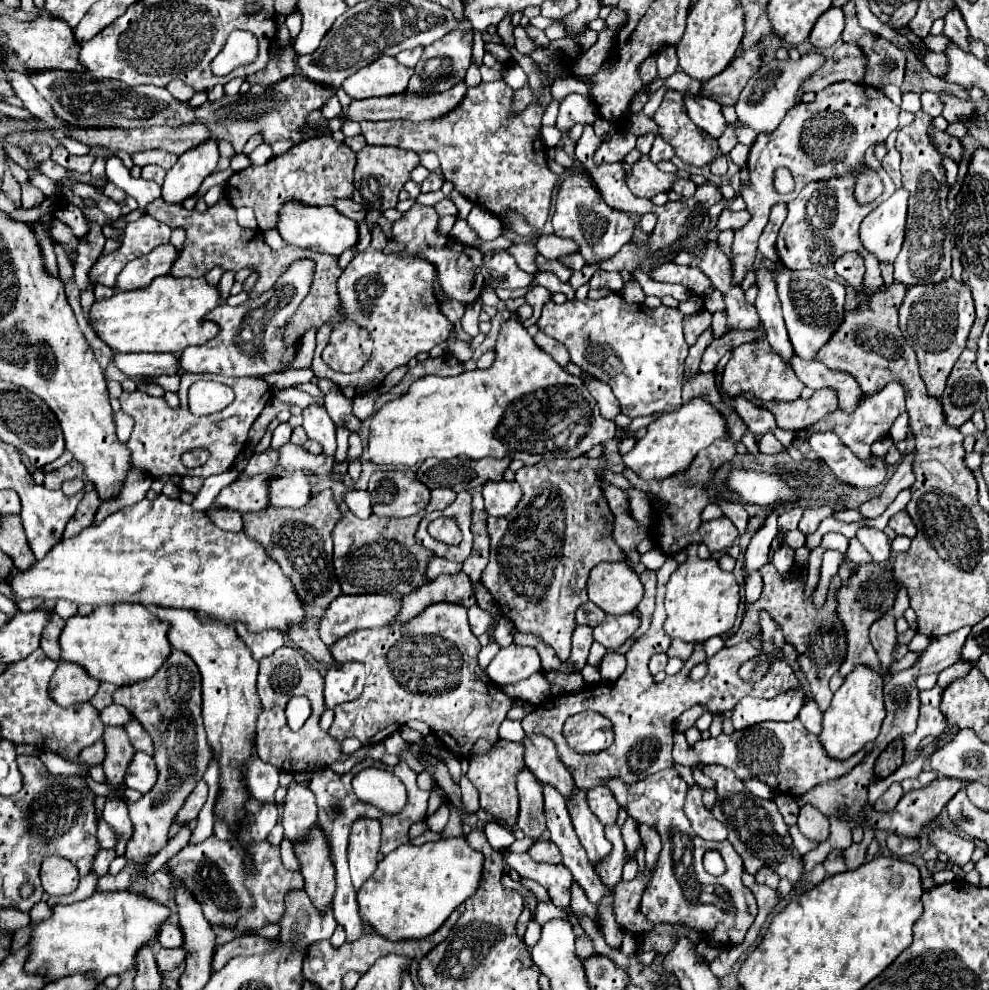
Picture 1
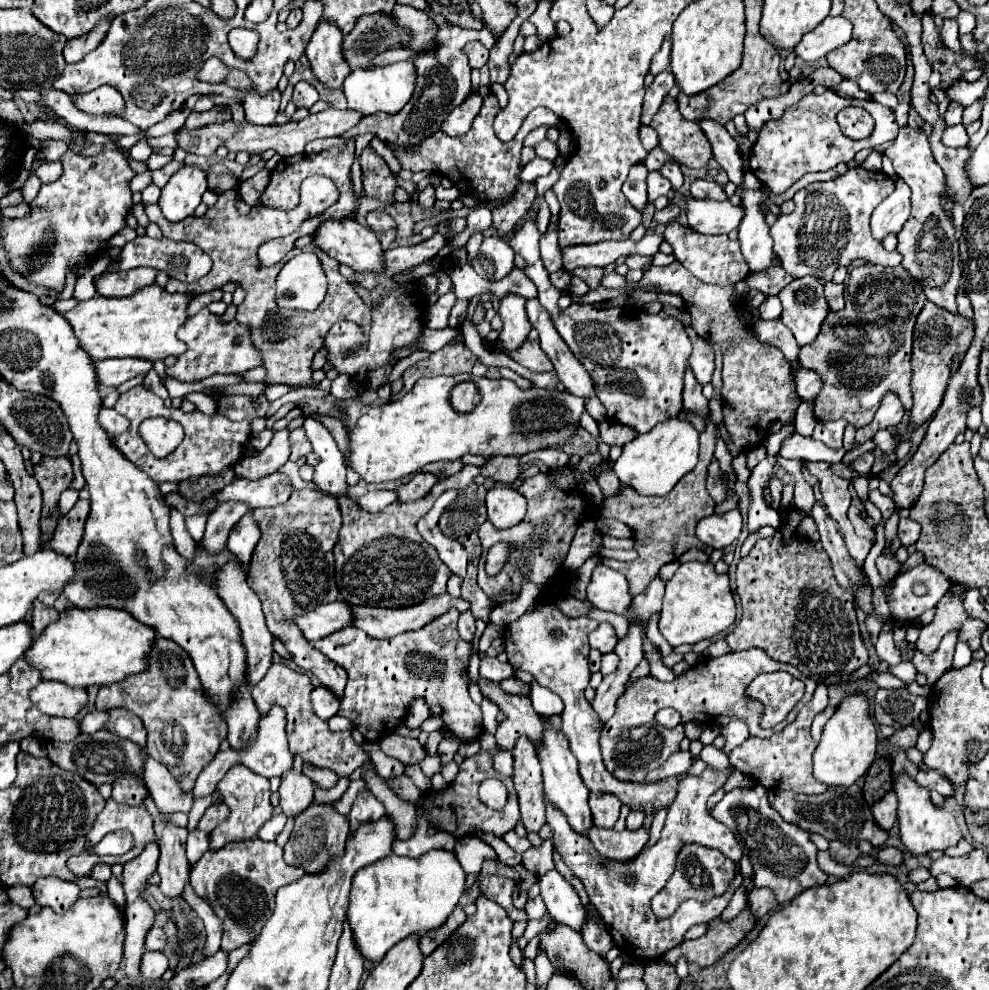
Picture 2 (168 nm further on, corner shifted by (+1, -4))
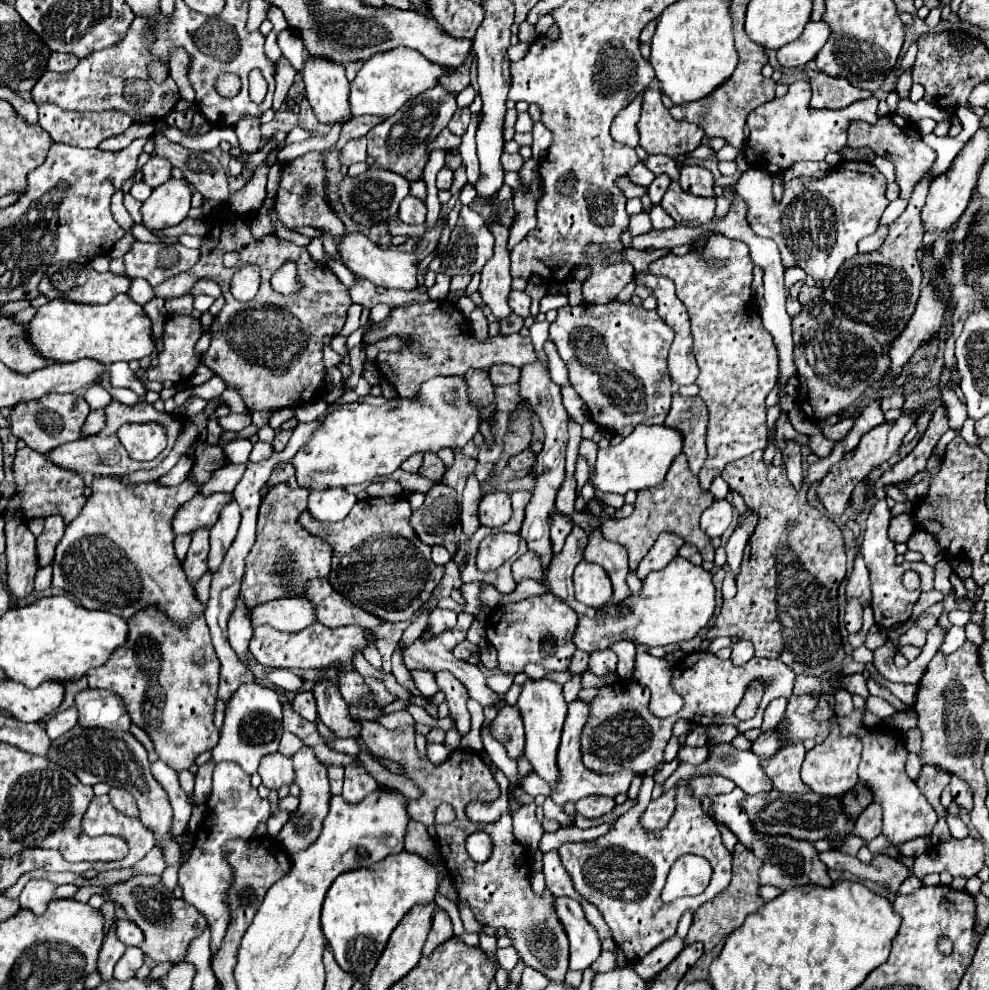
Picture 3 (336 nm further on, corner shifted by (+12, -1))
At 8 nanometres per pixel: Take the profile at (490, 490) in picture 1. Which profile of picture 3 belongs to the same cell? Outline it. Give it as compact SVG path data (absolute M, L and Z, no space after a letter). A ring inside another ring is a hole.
M489 493L479 503L479 521L485 527L501 527L511 517L511 497L509 493Z

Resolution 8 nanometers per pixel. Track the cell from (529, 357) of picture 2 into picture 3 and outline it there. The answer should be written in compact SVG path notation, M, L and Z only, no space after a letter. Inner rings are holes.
M451 301L409 303L403 307L397 307L391 311L391 315L385 321L373 325L365 333L365 343L373 345L375 341L381 341L391 335L415 339L413 343L409 343L407 347L403 347L397 353L379 353L377 355L377 365L379 365L381 373L403 399L415 399L419 395L421 383L427 381L429 377L437 377L437 375L465 377L465 373L469 369L489 371L497 363L511 363L515 367L521 367L525 363L535 361L535 349L533 349L531 339L523 337L519 333L513 333L507 337L497 335L497 337L489 337L487 341L479 343L473 337L467 319L461 315L457 305Z

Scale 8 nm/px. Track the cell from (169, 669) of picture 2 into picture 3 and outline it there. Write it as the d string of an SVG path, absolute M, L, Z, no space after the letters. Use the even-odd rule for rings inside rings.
M149 605L137 611L131 619L127 619L127 625L127 641L111 653L105 665L87 671L89 687L117 693L125 701L131 721L153 739L159 759L171 765L175 771L189 769L201 753L213 749L219 741L219 729L213 725L213 711L219 687L219 659L211 645L205 617L201 615L193 619L189 625L181 625L171 621L155 605Z

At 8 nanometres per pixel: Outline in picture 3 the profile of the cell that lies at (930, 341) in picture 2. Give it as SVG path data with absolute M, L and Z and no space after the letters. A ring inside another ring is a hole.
M901 415L899 421L895 423L883 423L875 429L871 429L867 435L861 437L861 443L855 447L853 451L853 457L851 459L841 459L839 463L835 463L829 473L821 479L819 487L817 487L817 499L823 503L823 507L827 509L827 513L831 517L837 517L841 515L845 509L847 509L847 501L851 497L851 489L861 481L865 479L875 467L879 467L881 463L885 463L903 443L903 437L907 435L907 431L911 429L911 425L915 423L915 417L913 415Z

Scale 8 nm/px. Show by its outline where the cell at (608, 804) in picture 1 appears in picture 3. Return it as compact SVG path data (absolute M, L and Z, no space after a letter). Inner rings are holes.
M585 797L583 801L575 803L577 813L589 819L597 819L603 817L605 813L609 813L615 807L615 801L611 797Z

